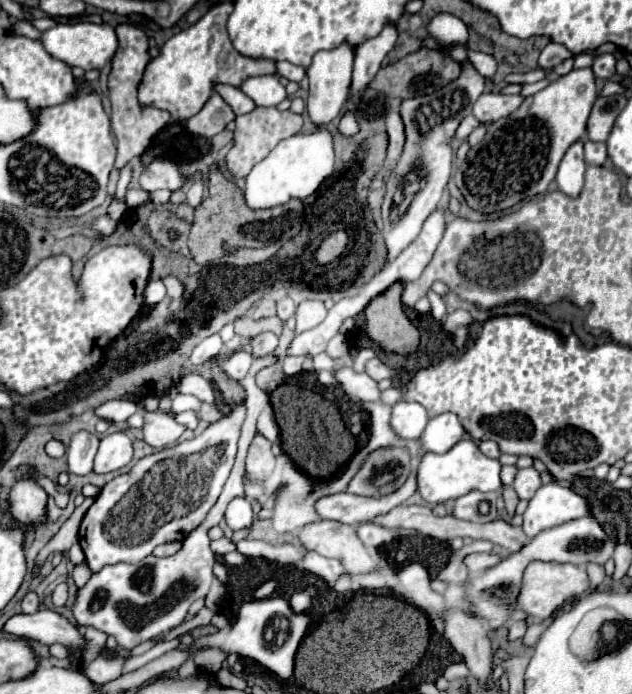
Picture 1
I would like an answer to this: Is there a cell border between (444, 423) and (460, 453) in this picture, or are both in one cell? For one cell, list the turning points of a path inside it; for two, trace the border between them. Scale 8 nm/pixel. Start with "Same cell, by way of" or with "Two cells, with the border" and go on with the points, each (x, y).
Two cells, with the border (421, 452), (427, 451), (444, 454), (451, 450), (459, 440), (467, 437)

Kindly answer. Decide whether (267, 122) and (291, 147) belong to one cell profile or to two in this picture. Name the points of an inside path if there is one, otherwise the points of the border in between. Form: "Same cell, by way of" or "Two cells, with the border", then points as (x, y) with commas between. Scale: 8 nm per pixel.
Two cells, with the border (242, 181), (253, 169), (253, 166), (261, 162), (263, 158), (266, 158), (281, 140), (304, 131)

